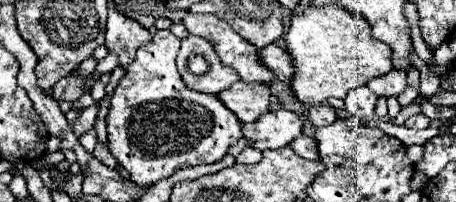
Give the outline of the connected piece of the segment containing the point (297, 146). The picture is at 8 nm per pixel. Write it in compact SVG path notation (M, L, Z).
M298 136L296 140L292 140L290 148L306 160L318 160L318 150L316 150L316 140L308 138L308 136Z

